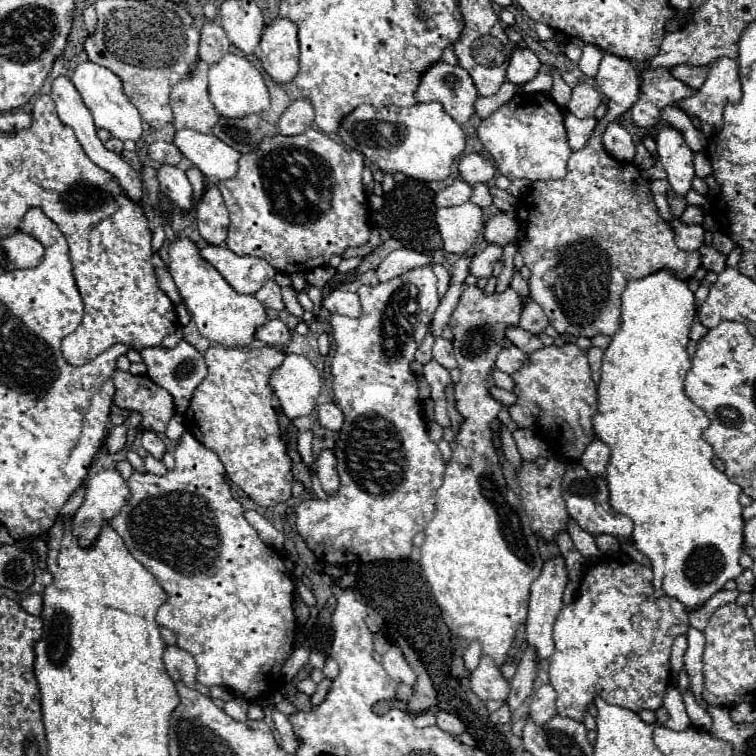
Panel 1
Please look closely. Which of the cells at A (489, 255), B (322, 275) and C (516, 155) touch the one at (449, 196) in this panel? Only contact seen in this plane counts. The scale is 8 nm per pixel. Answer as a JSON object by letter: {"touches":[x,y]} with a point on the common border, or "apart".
{"A":"apart","B":"apart","C":"apart"}

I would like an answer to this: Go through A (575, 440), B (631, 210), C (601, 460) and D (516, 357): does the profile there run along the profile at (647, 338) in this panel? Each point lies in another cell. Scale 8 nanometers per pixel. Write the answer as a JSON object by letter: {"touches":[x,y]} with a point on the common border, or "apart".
{"A":{"touches":[596,411]},"B":{"touches":[639,278]},"C":{"touches":[609,454]},"D":"apart"}

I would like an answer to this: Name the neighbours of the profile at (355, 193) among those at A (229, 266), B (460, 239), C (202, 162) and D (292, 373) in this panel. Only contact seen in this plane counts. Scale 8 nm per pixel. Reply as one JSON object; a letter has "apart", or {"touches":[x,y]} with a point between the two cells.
{"A":{"touches":[251,255]},"B":"apart","C":{"touches":[236,171]},"D":"apart"}

